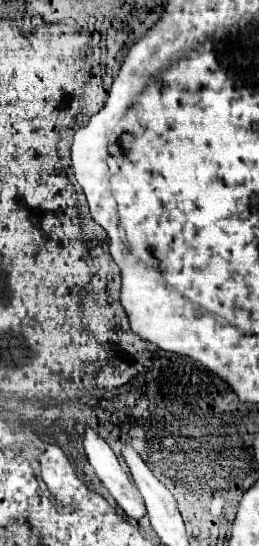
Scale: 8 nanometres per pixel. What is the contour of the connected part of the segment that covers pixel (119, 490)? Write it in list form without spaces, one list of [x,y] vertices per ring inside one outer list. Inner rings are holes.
[[[90,426],[84,428],[84,452],[88,462],[92,464],[96,476],[114,496],[118,506],[132,518],[140,520],[146,514],[144,500],[132,482],[130,474],[118,462],[116,454],[110,450],[106,440],[102,440]]]

